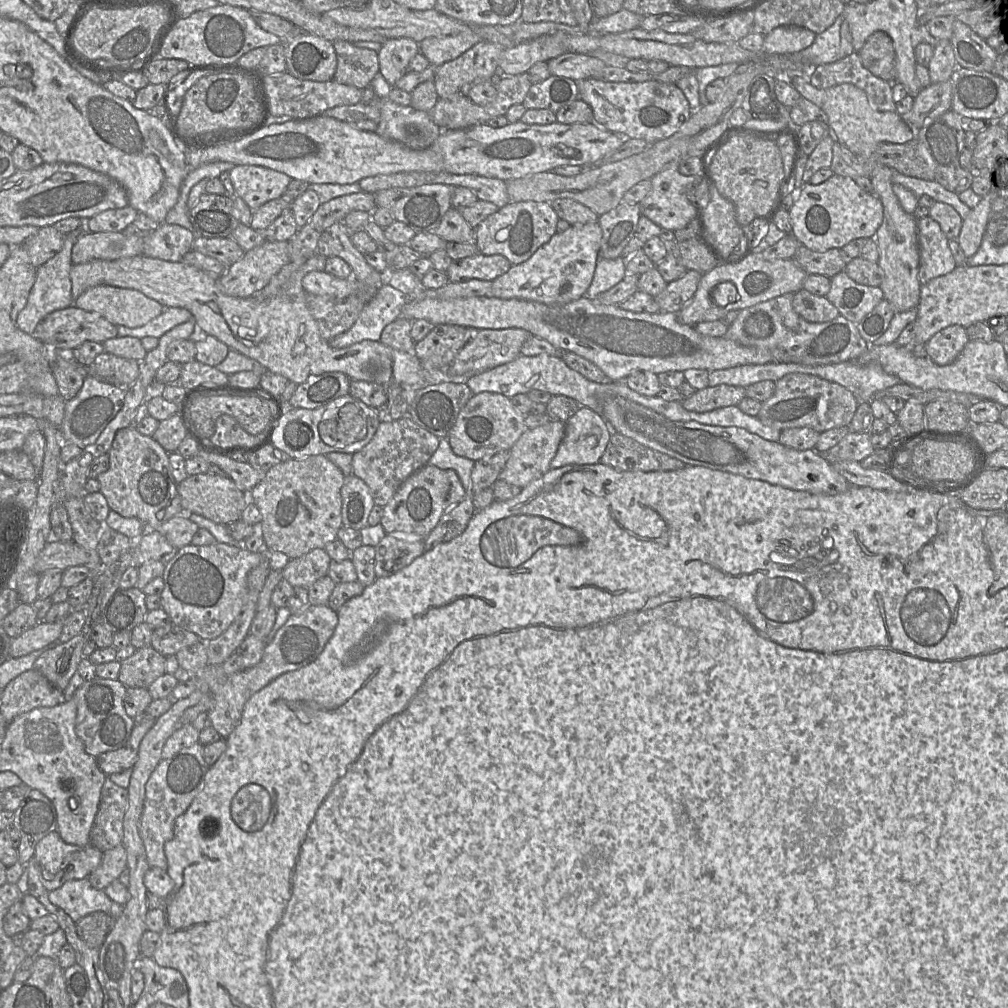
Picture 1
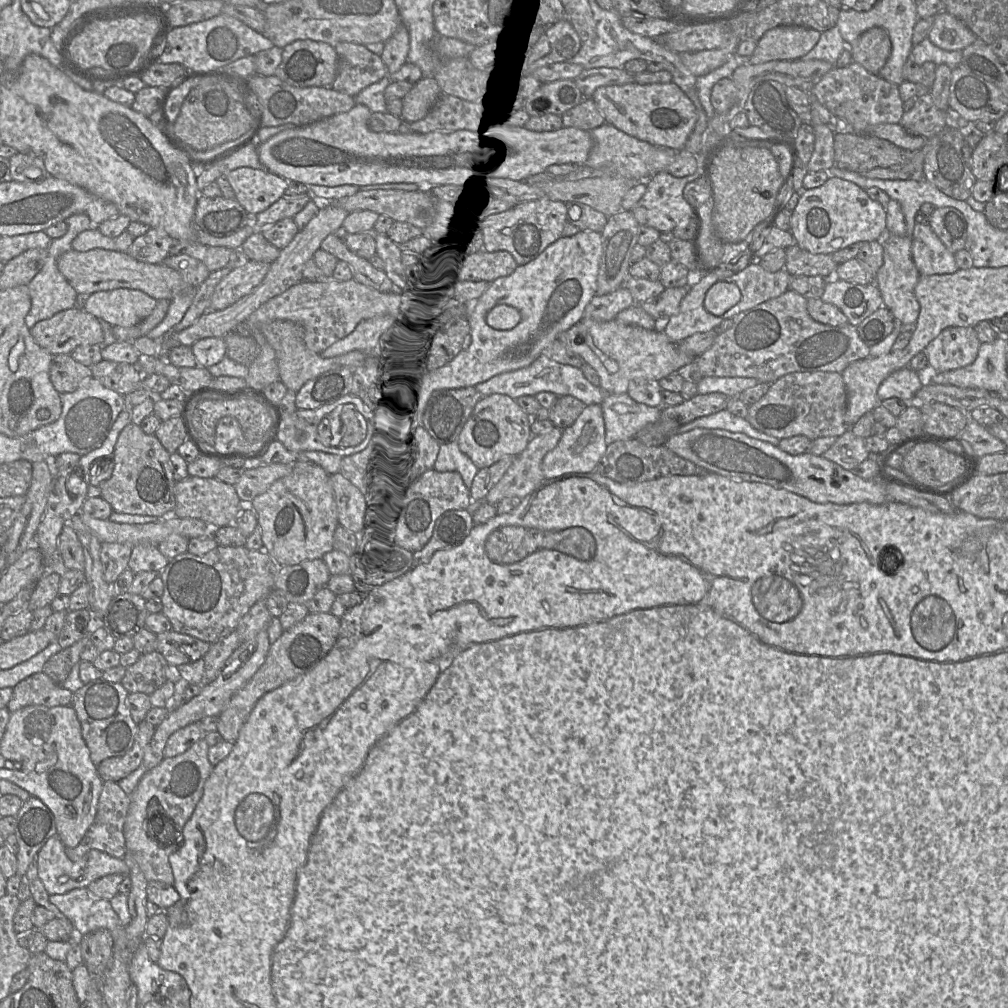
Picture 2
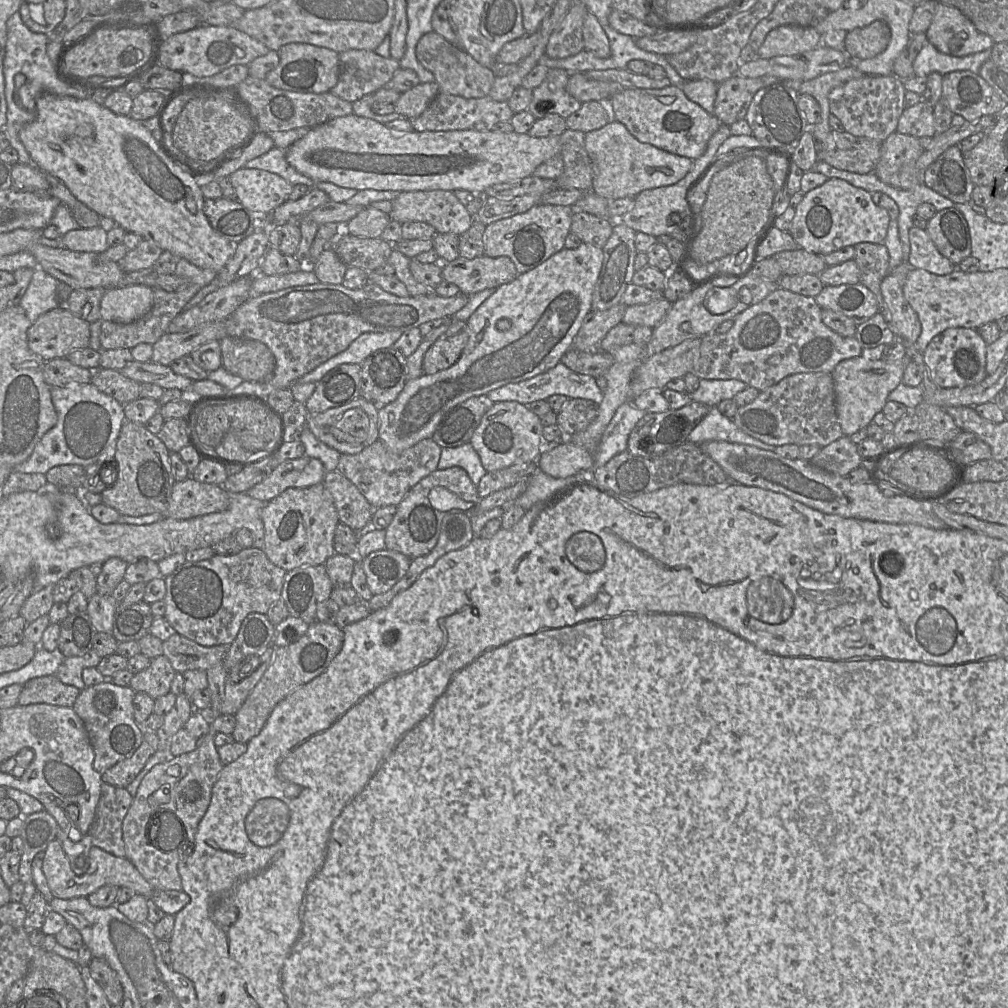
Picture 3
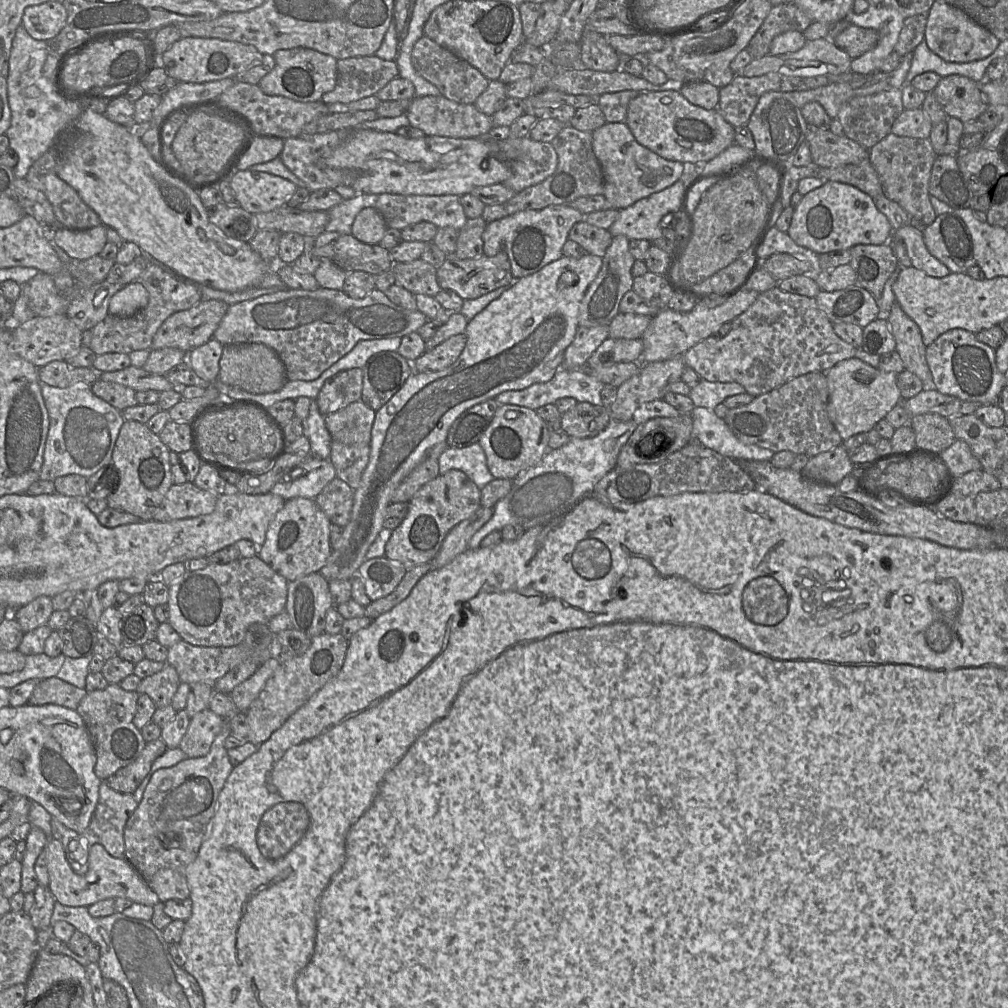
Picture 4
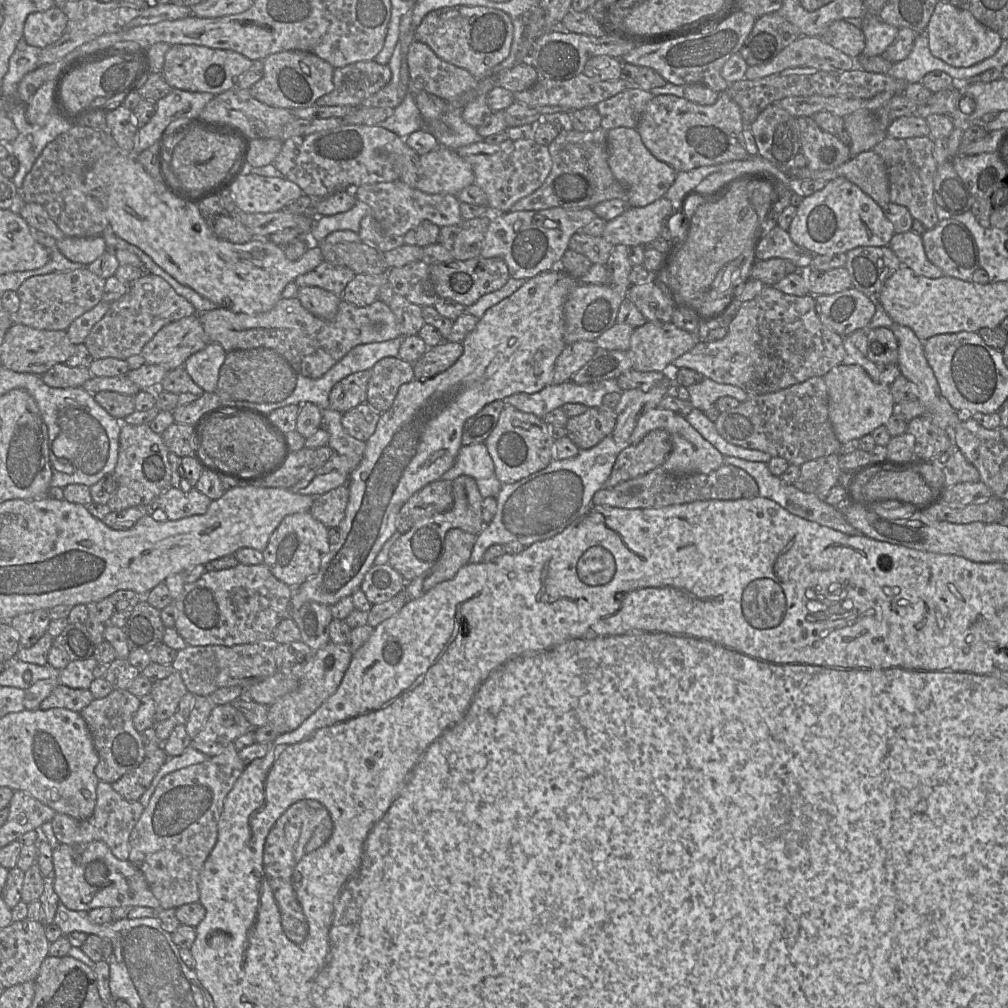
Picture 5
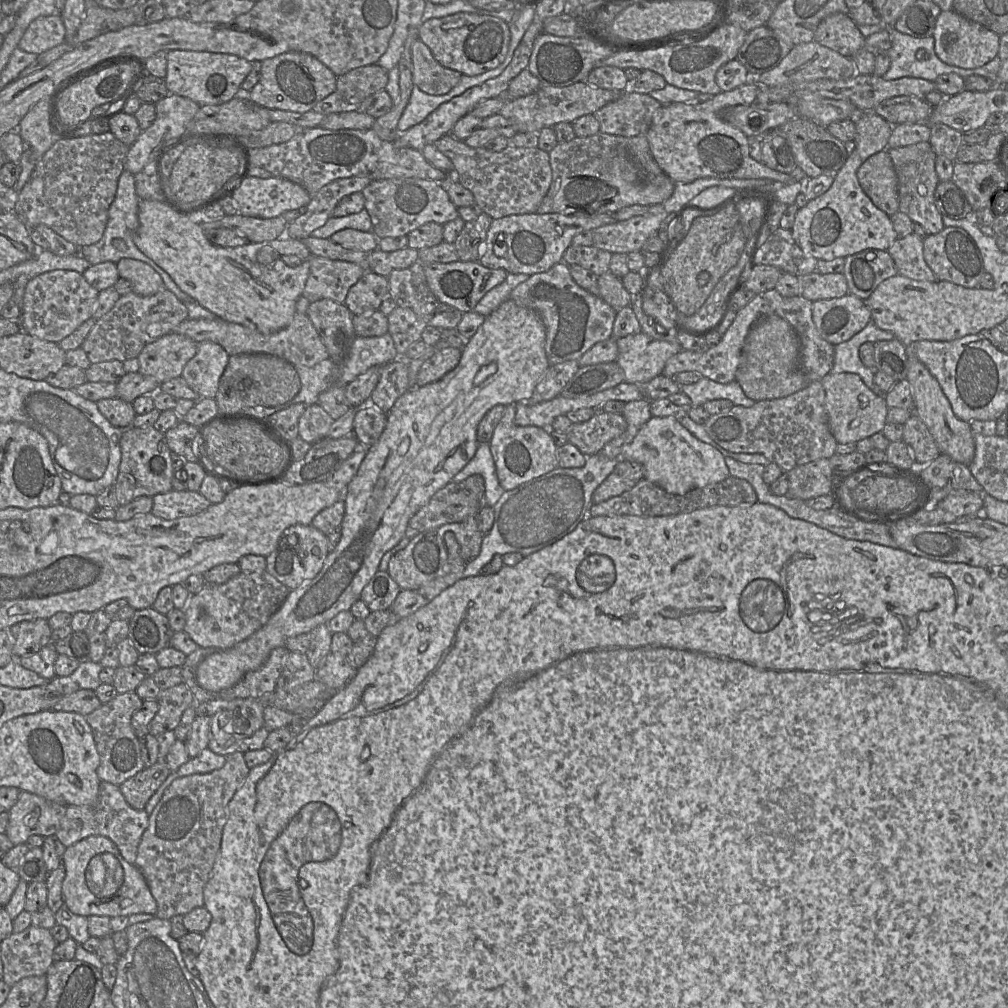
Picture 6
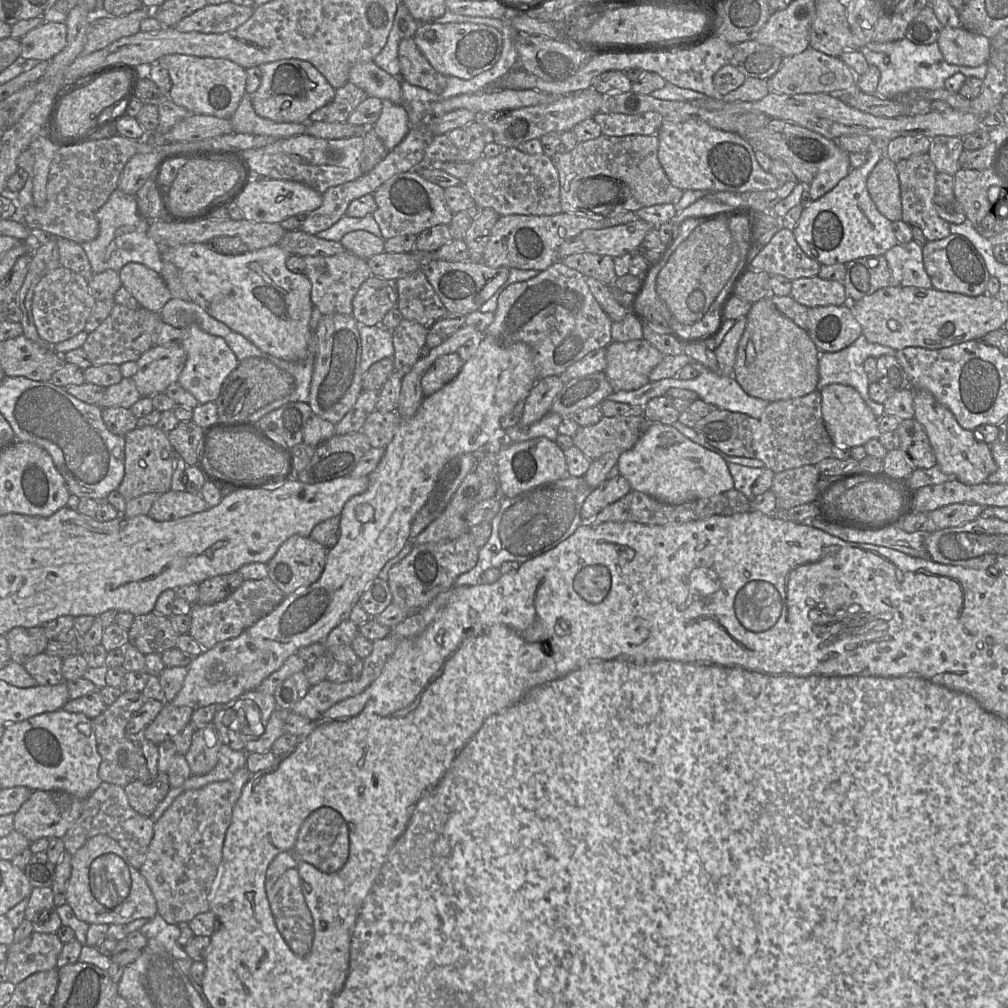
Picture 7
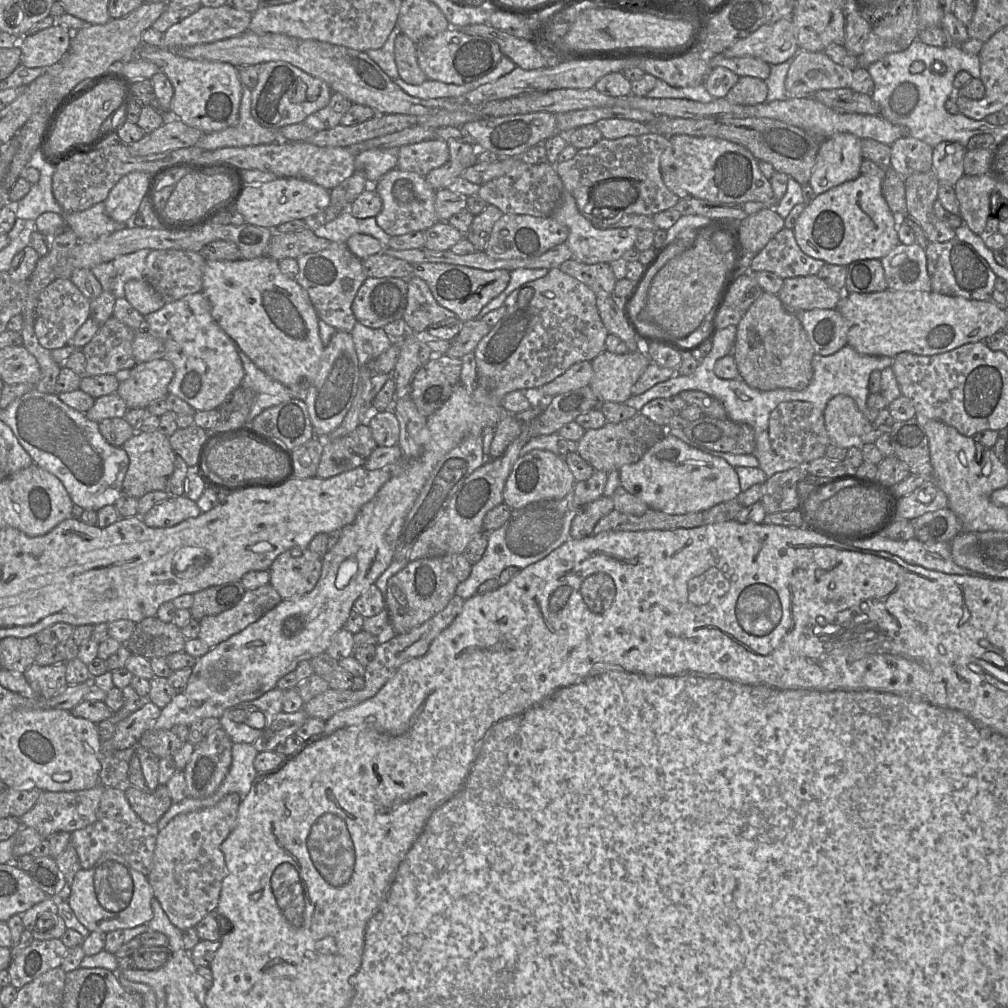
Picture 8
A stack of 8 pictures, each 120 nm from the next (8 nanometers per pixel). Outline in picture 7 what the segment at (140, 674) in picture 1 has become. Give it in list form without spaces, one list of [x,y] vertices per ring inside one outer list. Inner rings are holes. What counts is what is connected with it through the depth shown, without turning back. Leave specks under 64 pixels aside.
[[[164,702],[163,708],[145,731],[145,738],[159,745],[172,740],[189,724],[194,709],[189,706],[176,706]]]

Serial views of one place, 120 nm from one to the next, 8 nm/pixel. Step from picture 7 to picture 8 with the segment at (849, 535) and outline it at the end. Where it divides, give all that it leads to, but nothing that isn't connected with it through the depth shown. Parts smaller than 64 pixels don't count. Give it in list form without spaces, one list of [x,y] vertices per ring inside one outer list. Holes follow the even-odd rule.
[[[883,535],[868,540],[853,540],[842,537],[843,542],[859,549],[888,552],[905,562],[928,570],[956,575],[975,575],[958,566],[951,557],[950,543],[926,543],[916,538],[895,541]]]

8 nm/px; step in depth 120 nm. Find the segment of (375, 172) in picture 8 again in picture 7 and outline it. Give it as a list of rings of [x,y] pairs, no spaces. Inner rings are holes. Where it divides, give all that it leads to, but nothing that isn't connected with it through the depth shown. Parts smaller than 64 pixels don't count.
[[[382,100],[381,115],[373,129],[382,141],[386,153],[391,151],[404,139],[409,131],[406,110],[402,105],[396,105],[389,100]]]

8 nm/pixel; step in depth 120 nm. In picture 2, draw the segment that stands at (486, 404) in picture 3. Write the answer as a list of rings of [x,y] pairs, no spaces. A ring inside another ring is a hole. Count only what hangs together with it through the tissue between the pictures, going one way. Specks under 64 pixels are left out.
[[[475,387],[435,393],[427,404],[422,426],[441,444],[457,442],[475,405],[484,397]]]

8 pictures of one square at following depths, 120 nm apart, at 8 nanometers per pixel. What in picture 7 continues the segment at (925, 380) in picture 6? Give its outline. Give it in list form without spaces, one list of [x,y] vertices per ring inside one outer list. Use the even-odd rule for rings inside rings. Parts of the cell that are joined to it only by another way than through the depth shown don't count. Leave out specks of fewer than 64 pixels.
[[[913,390],[914,418],[923,426],[930,445],[935,454],[937,464],[941,471],[950,479],[958,480],[968,485],[984,483],[989,475],[997,470],[997,465],[992,457],[989,444],[979,441],[970,430],[962,428],[953,413],[927,390]]]

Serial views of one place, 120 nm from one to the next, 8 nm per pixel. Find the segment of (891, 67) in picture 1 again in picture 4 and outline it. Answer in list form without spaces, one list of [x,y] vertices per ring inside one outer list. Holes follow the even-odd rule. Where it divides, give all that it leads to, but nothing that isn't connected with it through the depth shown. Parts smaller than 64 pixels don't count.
[[[850,24],[834,39],[834,44],[856,59],[874,49],[880,40],[880,34],[873,28],[864,28]]]

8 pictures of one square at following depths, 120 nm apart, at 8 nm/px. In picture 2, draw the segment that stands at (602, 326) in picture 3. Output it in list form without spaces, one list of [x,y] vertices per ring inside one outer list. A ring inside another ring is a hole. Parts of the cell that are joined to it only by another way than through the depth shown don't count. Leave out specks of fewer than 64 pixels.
[[[623,285],[611,293],[596,294],[587,305],[584,318],[599,322],[611,321],[616,318],[619,312],[633,304],[634,299],[630,291]]]

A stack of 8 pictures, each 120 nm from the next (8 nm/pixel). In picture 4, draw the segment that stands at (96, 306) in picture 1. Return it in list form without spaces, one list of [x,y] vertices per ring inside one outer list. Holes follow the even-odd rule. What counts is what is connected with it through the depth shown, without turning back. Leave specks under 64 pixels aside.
[[[133,281],[117,291],[110,299],[108,312],[128,317],[143,309],[149,300],[148,291],[138,281]]]

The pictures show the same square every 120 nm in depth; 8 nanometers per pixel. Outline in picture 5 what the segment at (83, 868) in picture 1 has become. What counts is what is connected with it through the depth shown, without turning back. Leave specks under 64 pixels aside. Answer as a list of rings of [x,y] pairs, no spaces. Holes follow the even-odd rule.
[[[102,841],[86,845],[82,855],[78,855],[71,845],[60,843],[53,850],[54,889],[68,909],[90,911],[99,907],[151,907],[162,909],[153,895],[142,872],[129,860],[121,861]]]

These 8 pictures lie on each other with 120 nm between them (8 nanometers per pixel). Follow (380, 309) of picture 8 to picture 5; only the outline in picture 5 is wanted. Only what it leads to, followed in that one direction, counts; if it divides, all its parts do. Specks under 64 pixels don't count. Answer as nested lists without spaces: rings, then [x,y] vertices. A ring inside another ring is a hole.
[[[356,274],[346,285],[341,298],[357,307],[368,306],[378,299],[379,289],[385,281],[385,276]]]

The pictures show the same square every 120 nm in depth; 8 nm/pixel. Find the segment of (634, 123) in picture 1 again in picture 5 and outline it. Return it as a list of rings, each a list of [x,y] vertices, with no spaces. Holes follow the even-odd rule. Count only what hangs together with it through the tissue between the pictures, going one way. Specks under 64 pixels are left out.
[[[726,91],[720,92],[712,105],[700,105],[684,96],[654,96],[636,127],[645,147],[655,158],[671,166],[677,173],[748,159],[750,155],[745,148],[743,129],[740,107]]]

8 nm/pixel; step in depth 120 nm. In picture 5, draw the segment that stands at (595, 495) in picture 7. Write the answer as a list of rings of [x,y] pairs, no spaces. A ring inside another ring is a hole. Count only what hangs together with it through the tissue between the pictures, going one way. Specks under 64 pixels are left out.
[[[655,429],[649,432],[639,443],[620,452],[603,487],[614,487],[662,466],[671,449],[671,437],[667,431]]]

